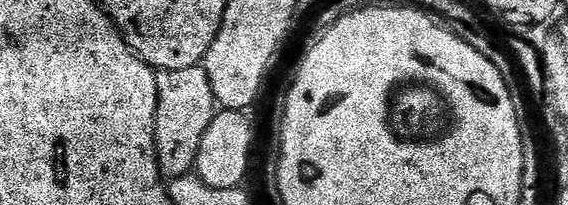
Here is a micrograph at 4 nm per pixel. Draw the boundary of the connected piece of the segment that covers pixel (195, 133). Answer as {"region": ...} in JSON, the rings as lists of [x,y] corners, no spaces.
{"region":[[[202,65],[184,67],[180,71],[157,70],[158,74],[158,110],[156,111],[156,151],[158,166],[163,178],[173,179],[185,177],[194,169],[196,155],[200,151],[200,139],[204,139],[204,131],[212,123],[216,112],[216,102],[212,83],[208,83],[208,75]]]}

